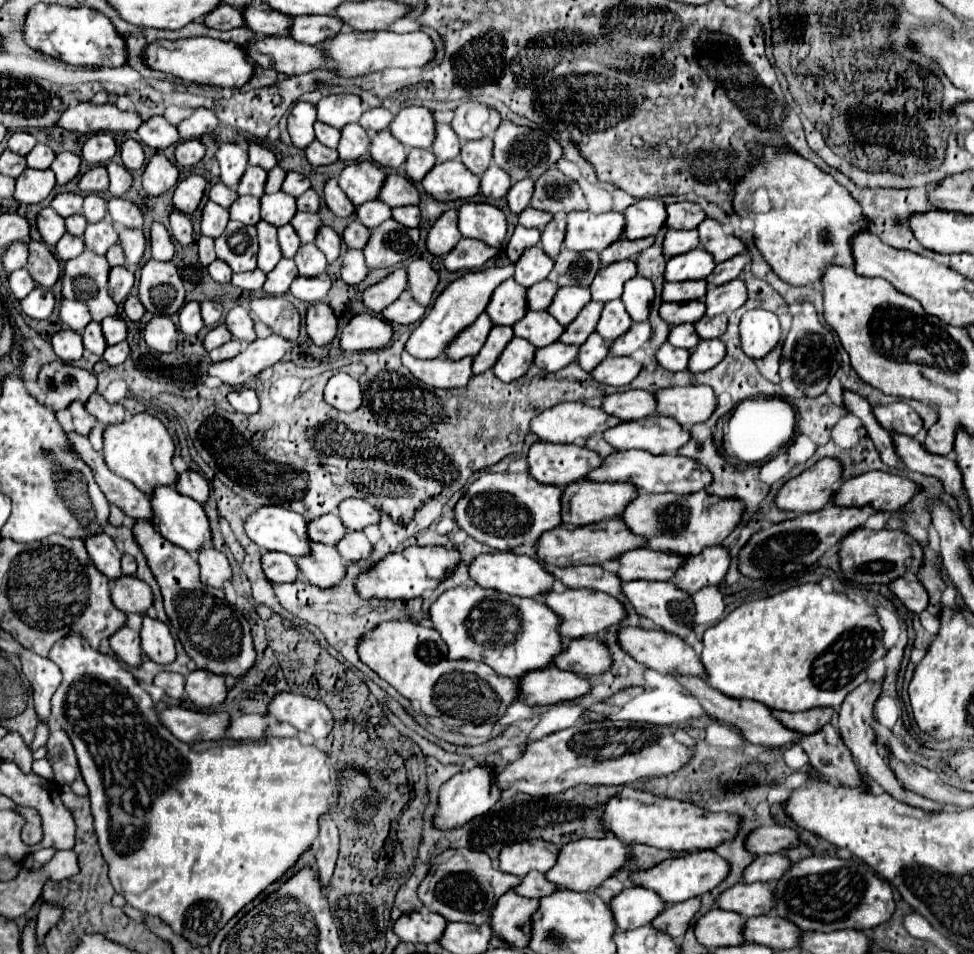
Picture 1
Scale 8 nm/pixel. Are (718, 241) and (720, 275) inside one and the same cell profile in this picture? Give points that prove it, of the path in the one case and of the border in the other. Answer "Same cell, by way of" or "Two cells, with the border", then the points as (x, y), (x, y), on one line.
Two cells, with the border (716, 264), (719, 264), (720, 262), (725, 262), (726, 260), (729, 260), (730, 258), (733, 258), (737, 255), (741, 255), (742, 252), (747, 251)

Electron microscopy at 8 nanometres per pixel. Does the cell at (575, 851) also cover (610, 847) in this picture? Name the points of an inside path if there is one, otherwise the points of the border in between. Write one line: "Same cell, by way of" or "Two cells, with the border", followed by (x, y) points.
Same cell, by way of (594, 853)

